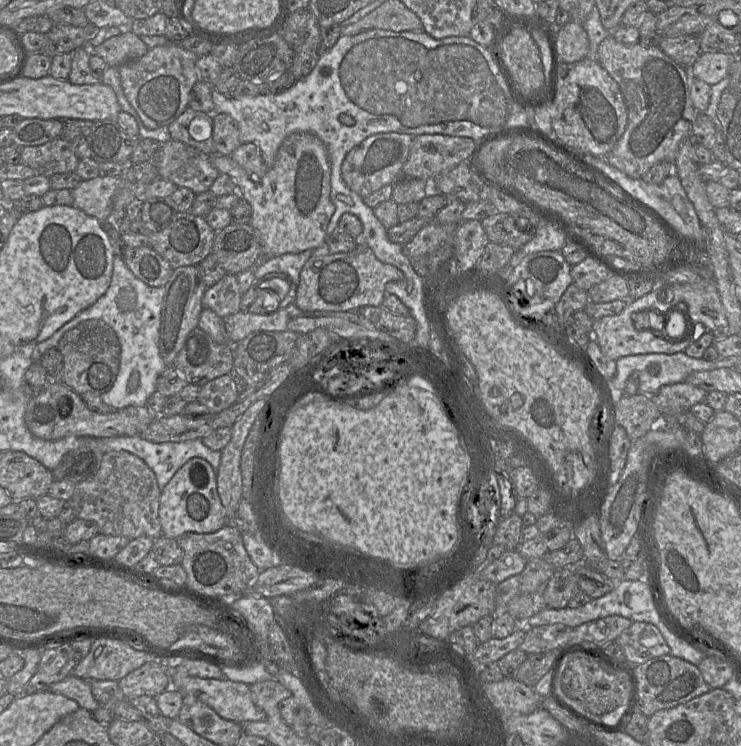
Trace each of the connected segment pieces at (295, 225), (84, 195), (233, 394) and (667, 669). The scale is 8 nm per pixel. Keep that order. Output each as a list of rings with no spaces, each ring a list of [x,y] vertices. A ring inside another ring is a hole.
[[[295,132],[289,135],[278,149],[275,162],[258,180],[253,180],[247,171],[229,155],[211,155],[211,164],[220,174],[229,175],[237,186],[237,192],[252,207],[250,224],[254,228],[262,248],[262,260],[287,253],[321,248],[326,243],[327,225],[334,213],[331,200],[331,165],[323,142],[310,132]]]
[[[98,176],[81,181],[72,190],[72,206],[104,223],[113,210],[113,197],[121,187],[122,177],[120,176]]]
[[[227,374],[203,385],[196,401],[211,413],[220,413],[233,405],[238,397],[232,374]]]
[[[671,654],[652,658],[645,663],[630,667],[636,684],[635,710],[650,717],[659,710],[675,707],[690,701],[712,688],[707,684],[698,666]]]

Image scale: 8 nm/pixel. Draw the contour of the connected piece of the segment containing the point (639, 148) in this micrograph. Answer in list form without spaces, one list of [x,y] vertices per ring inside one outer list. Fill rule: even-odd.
[[[610,34],[600,43],[599,48],[598,48],[598,61],[601,64],[601,66],[609,73],[609,75],[619,85],[620,91],[623,95],[625,104],[627,106],[627,115],[628,115],[627,126],[623,135],[618,140],[614,148],[606,156],[608,163],[614,166],[615,168],[619,169],[620,171],[622,171],[623,173],[625,173],[627,176],[631,178],[641,178],[645,173],[649,171],[651,167],[653,167],[655,164],[659,162],[662,162],[662,161],[674,162],[681,144],[688,138],[692,137],[693,122],[698,114],[691,100],[689,72],[688,72],[688,70],[690,69],[686,69],[680,66],[679,64],[677,64],[670,57],[668,57],[660,49],[658,45],[644,45],[640,42],[634,45],[624,45],[622,43],[617,42],[612,34]]]

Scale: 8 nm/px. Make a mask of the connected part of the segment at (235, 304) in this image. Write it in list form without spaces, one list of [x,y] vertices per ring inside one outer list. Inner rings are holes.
[[[226,274],[206,290],[202,298],[202,306],[224,318],[240,311],[241,296],[237,276]]]

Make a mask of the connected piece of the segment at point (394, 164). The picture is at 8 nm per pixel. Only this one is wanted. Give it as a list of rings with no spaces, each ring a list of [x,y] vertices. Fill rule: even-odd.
[[[387,132],[374,134],[352,148],[345,156],[341,177],[345,185],[365,198],[388,184],[394,184],[400,177],[402,167],[408,159],[414,136],[410,134]]]

